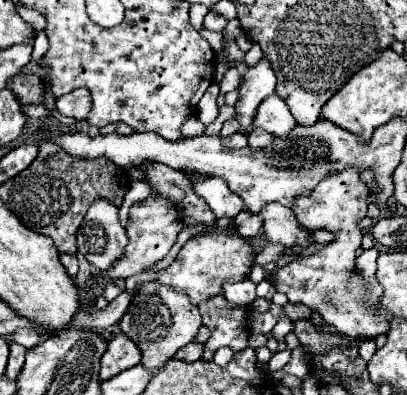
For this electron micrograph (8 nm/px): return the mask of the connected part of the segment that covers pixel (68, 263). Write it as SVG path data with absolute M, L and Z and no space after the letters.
M60 254L60 262L64 264L64 268L66 268L68 276L70 276L70 278L76 278L76 274L78 274L78 260L76 260L76 256Z

